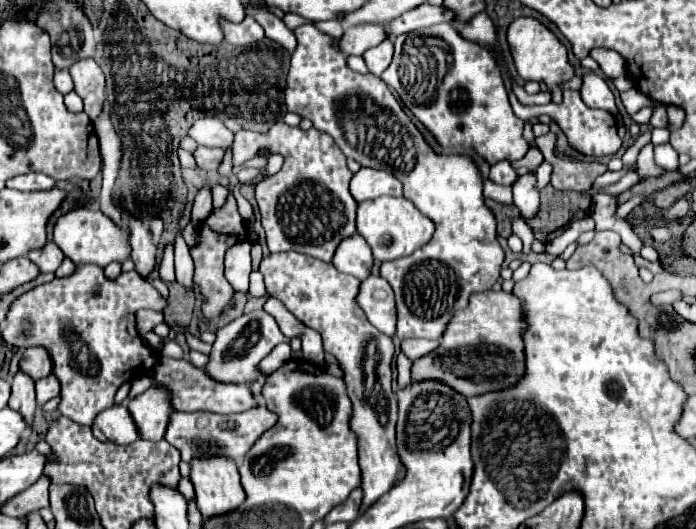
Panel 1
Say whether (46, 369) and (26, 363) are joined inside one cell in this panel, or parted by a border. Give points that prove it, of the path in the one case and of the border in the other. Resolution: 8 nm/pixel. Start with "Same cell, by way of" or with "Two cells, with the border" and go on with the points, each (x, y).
Same cell, by way of (36, 369)

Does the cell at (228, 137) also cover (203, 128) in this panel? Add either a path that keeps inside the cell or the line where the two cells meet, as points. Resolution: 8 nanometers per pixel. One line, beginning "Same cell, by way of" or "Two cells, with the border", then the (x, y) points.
Same cell, by way of (216, 129)

